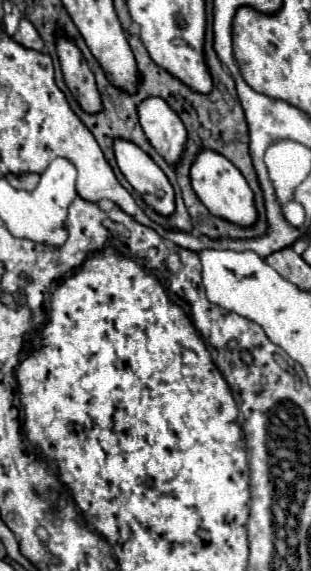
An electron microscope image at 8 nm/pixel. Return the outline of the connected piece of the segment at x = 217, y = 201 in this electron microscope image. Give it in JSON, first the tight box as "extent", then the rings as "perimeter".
{"extent":[191,149,257,227],"perimeter":[[[209,149],[201,151],[193,163],[193,169],[191,169],[191,185],[197,193],[197,197],[201,199],[201,203],[215,217],[221,217],[221,219],[235,223],[239,227],[255,225],[257,209],[255,209],[255,201],[253,201],[253,191],[247,185],[241,171],[229,159],[221,157],[219,153],[209,153]]]}

